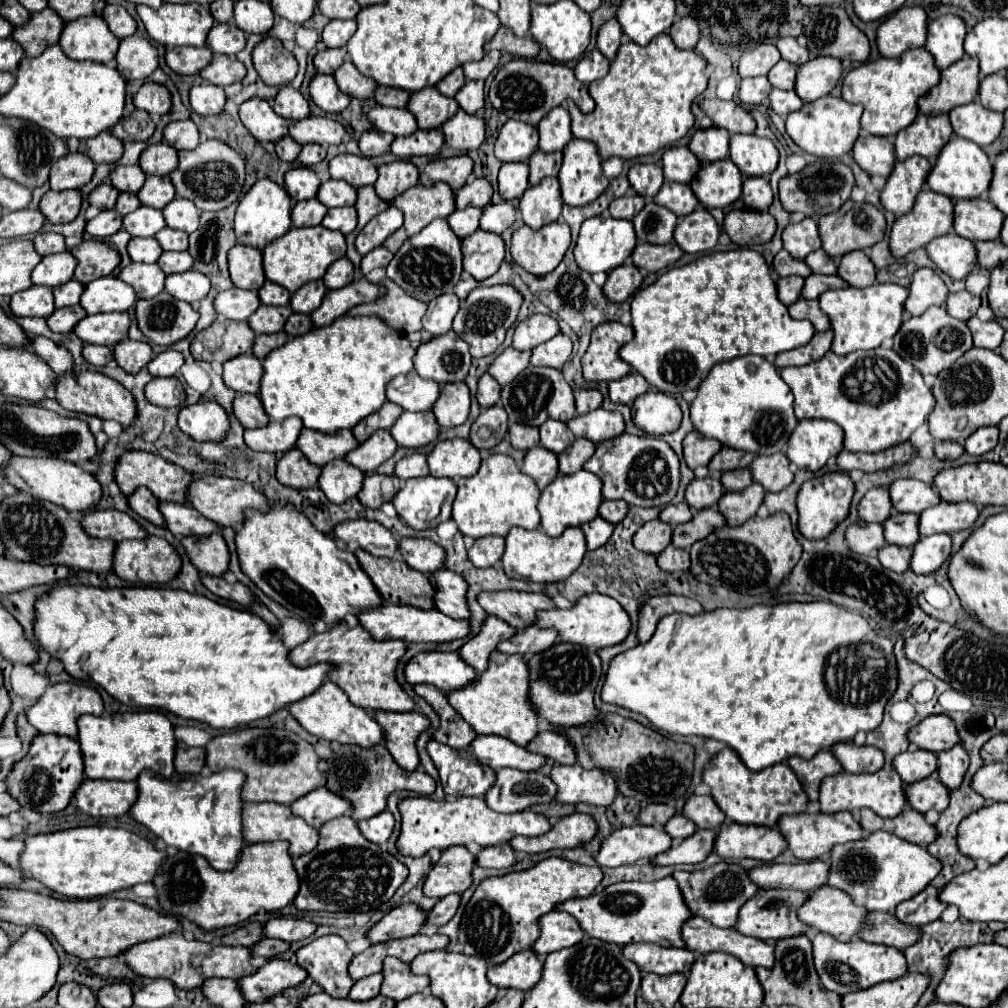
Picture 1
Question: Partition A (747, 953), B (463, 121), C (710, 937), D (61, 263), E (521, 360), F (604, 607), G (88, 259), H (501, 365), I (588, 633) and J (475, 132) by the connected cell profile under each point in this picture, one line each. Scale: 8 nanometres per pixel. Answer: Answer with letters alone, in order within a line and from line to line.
A C
B J
D
E H
F I
G

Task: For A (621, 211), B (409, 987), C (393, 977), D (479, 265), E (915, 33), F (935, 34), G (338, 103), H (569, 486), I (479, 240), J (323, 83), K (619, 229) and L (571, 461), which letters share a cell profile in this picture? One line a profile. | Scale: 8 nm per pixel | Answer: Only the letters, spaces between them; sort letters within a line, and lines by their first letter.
A
B C
D I
E
F
G J
H
K
L

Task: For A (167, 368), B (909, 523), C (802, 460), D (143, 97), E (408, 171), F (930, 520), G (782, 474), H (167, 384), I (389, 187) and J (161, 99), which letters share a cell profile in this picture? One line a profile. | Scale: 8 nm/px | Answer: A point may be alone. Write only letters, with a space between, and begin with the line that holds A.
A
B
C
D J
E I
F
G
H

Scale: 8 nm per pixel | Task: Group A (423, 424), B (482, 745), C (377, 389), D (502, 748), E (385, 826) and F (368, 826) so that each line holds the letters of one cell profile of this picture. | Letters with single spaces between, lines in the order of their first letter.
A
B D
C
E F

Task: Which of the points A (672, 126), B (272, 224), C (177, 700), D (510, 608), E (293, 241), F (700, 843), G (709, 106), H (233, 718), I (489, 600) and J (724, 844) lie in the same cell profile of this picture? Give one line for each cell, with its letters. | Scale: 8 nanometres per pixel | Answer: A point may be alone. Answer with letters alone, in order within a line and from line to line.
A
B
C H
D I
E
F
G
J

